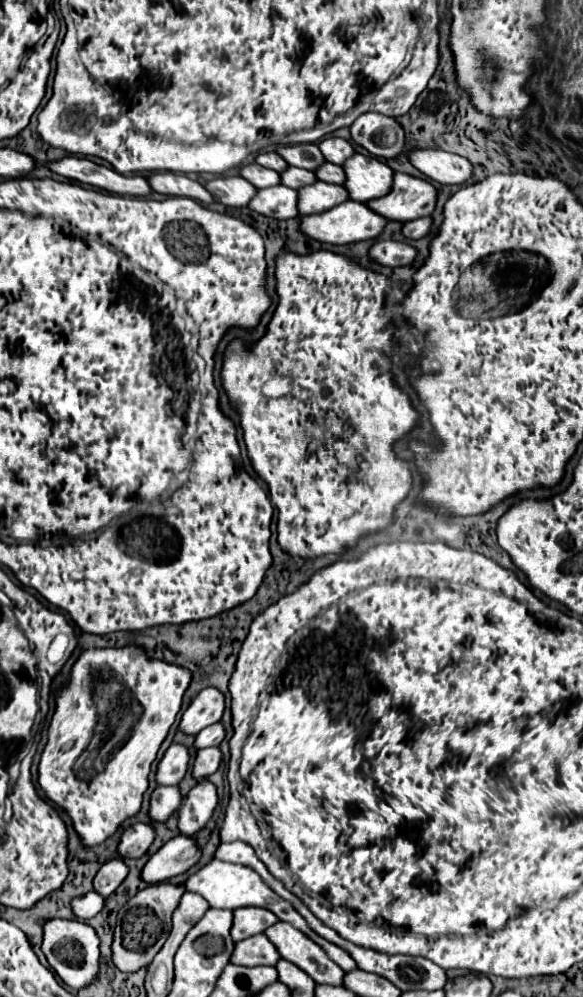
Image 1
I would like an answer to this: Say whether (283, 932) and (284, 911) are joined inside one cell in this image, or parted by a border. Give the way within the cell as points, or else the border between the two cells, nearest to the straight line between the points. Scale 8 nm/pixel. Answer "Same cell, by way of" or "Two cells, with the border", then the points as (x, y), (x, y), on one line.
Two cells, with the border (280, 920), (291, 923), (293, 927), (299, 928), (299, 931), (302, 931), (309, 939), (315, 940), (315, 943), (321, 946)

